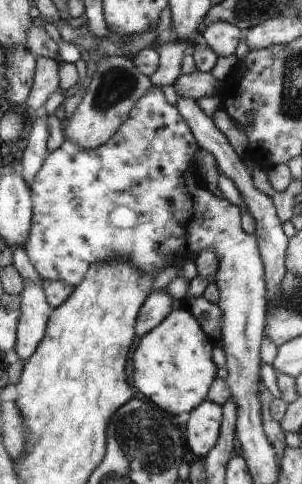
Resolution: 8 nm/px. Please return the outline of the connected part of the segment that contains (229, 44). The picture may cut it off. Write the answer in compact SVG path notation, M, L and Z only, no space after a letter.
M224 21L210 23L202 32L201 40L216 53L217 57L230 57L234 55L243 31Z

